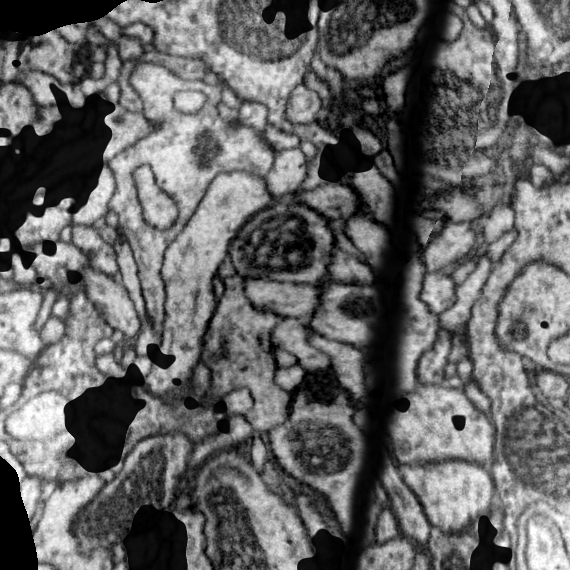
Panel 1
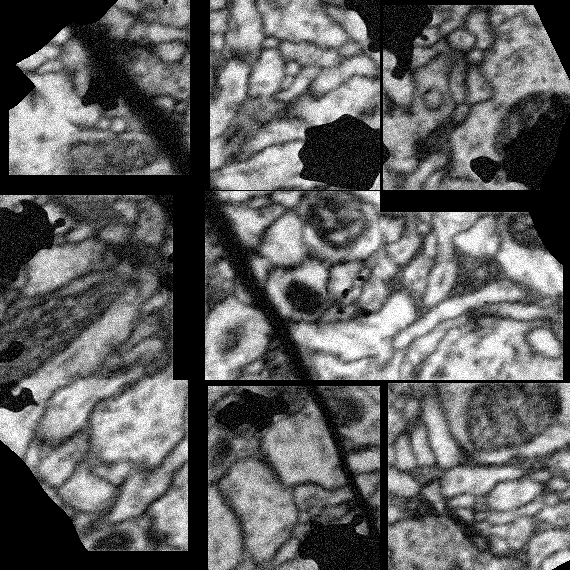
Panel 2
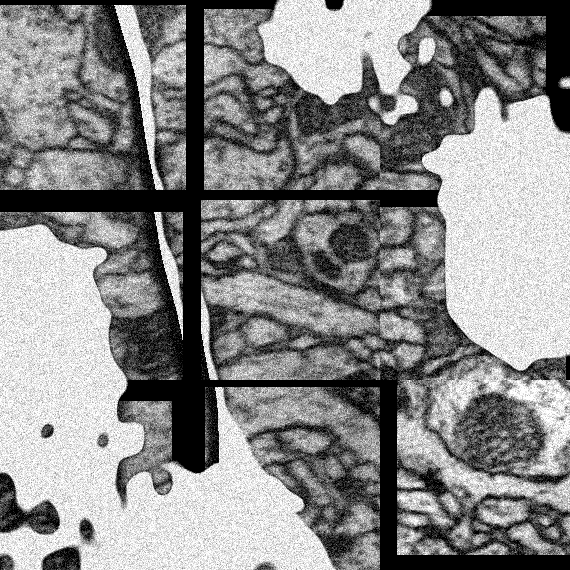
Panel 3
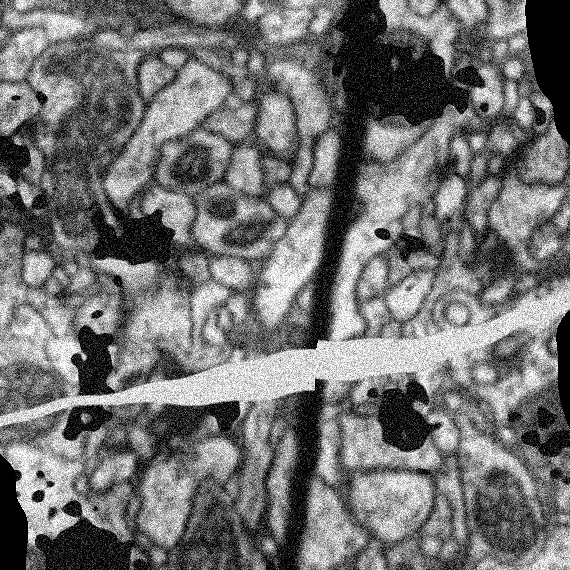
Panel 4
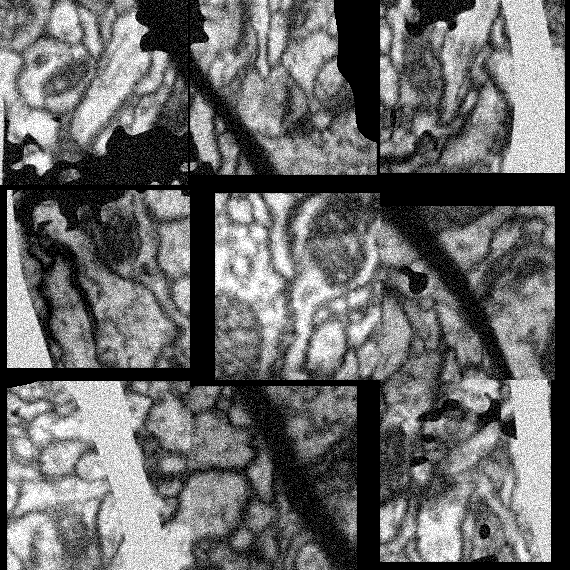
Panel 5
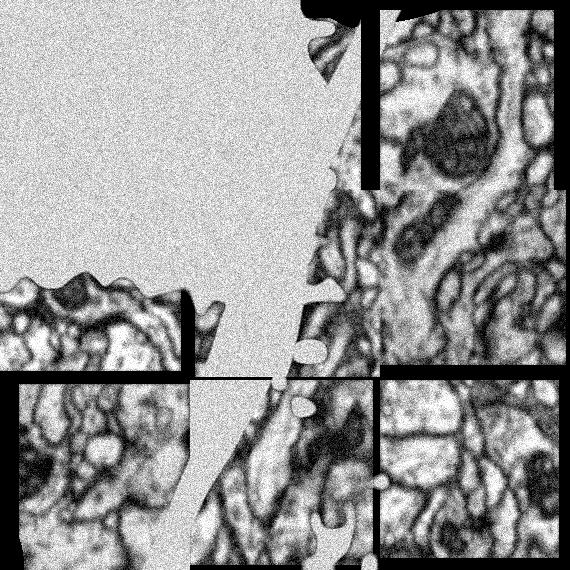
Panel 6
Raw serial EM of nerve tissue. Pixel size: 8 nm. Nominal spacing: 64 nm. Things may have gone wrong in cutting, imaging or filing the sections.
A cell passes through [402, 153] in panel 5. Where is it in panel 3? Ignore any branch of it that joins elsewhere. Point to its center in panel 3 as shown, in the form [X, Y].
[273, 116]

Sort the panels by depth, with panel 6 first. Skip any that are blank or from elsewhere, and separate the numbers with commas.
6, 3, 4, 5, 2, 1

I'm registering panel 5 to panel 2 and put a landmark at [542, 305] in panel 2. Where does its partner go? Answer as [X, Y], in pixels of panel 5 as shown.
[492, 257]

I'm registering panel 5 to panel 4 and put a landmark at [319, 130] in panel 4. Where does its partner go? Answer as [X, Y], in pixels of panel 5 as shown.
[474, 378]

